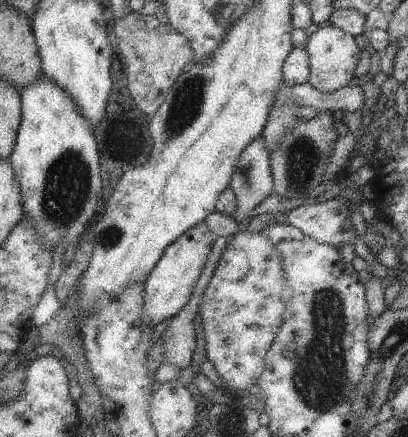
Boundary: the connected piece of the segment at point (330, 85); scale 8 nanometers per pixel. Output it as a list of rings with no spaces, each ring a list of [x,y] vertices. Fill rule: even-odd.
[[[322,25],[311,34],[306,48],[311,59],[311,78],[309,82],[312,87],[322,93],[335,92],[355,82],[355,69],[359,66],[362,53],[360,40],[334,25]]]

